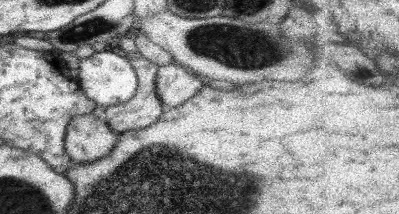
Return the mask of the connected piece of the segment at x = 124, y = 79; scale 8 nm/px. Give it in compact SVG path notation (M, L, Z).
M104 49L80 59L76 82L89 100L92 100L97 106L107 108L114 104L127 102L135 94L138 78L125 57Z

